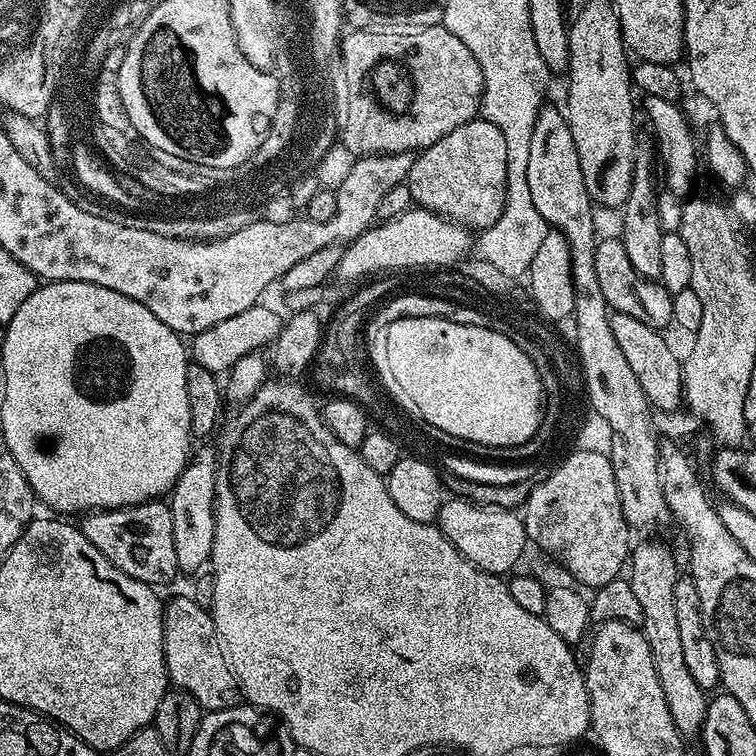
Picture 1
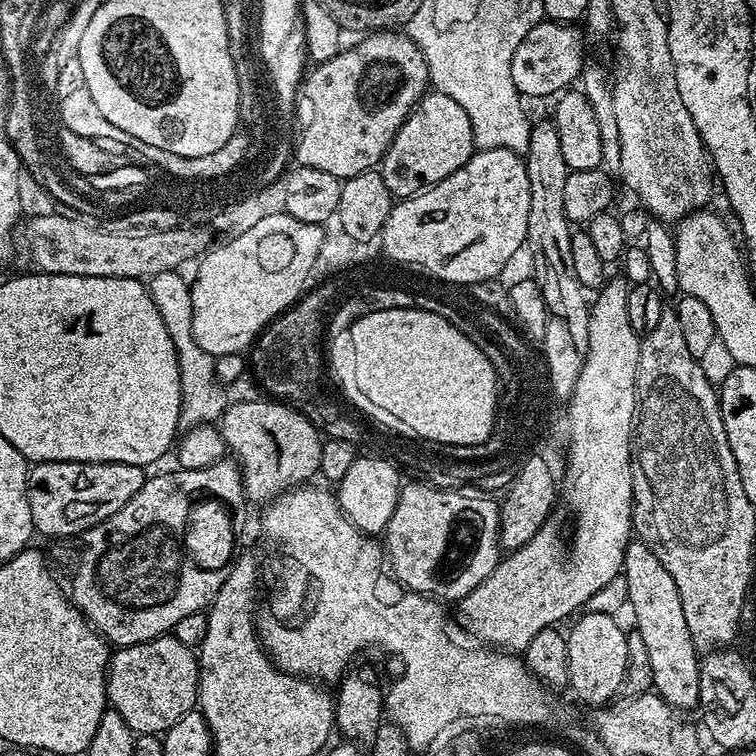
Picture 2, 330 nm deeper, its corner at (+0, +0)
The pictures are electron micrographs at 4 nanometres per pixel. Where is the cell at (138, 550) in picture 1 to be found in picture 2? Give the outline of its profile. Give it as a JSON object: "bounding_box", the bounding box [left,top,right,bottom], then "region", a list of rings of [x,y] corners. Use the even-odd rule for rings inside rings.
{"bounding_box":[28,462,146,537],"region":[[[36,462],[28,469],[28,500],[33,526],[44,536],[79,537],[94,525],[110,519],[138,490],[146,472],[139,464],[122,462]]]}

